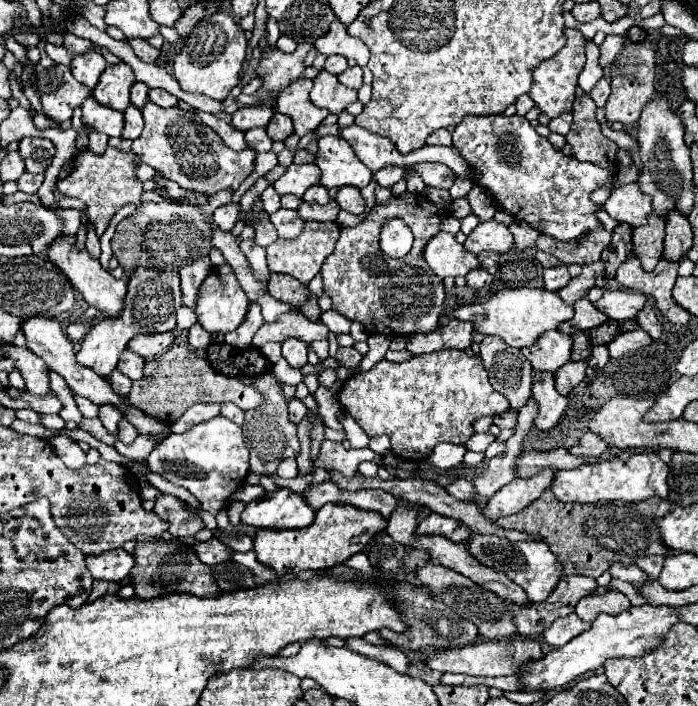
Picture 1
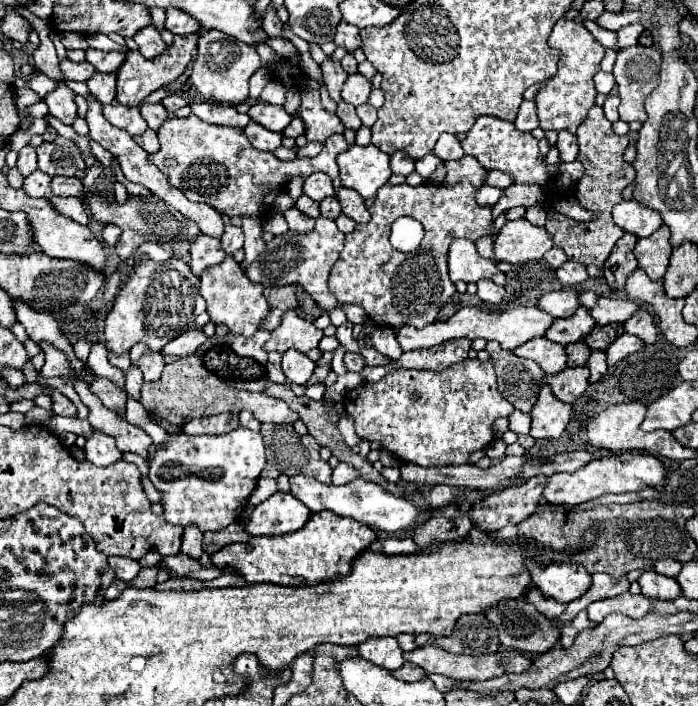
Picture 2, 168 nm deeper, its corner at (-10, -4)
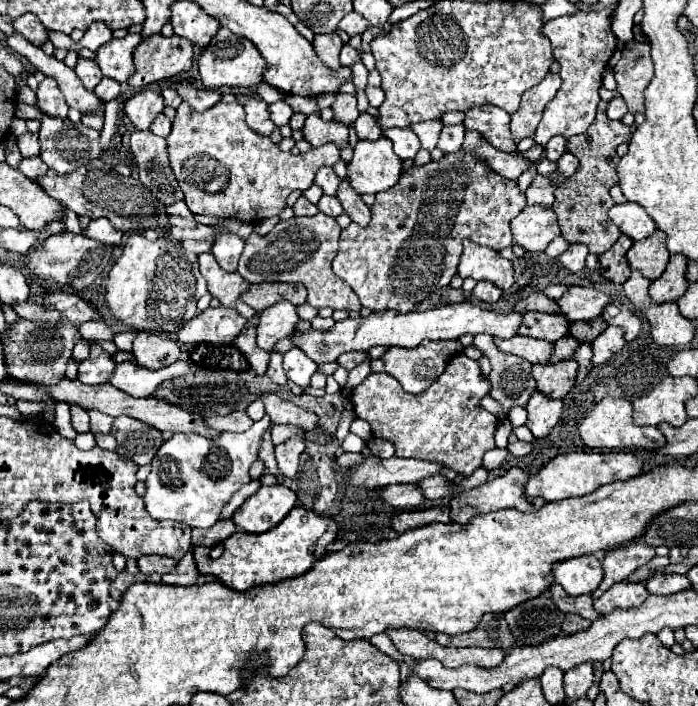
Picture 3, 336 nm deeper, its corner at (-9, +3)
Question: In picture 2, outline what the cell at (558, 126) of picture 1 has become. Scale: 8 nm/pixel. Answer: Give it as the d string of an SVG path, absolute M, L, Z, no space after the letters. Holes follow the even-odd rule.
M560 131L558 133L558 143L556 147L560 149L560 159L562 161L574 161L578 155L578 145L576 145L576 135L570 131Z

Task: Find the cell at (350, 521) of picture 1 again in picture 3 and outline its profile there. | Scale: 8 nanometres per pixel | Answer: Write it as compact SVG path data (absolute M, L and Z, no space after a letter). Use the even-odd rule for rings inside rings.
M293 508L277 528L271 528L263 534L249 534L249 532L233 532L223 542L223 554L217 560L209 558L209 548L195 546L193 558L197 564L199 574L215 576L225 586L233 590L249 590L257 584L273 584L285 578L301 576L311 568L315 560L319 560L327 552L327 544L335 542L337 538L337 524L331 518L319 516L317 512L309 512L305 508Z

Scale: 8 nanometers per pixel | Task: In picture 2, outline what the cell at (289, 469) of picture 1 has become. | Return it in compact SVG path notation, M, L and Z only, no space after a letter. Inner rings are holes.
M260 479L260 481L258 481L258 487L254 489L254 495L250 495L250 503L252 503L252 505L258 505L258 503L262 503L264 499L272 497L276 491L278 491L276 479Z

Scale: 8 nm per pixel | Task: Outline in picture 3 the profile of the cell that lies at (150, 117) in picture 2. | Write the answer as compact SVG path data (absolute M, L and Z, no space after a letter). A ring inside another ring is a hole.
M161 114L161 116L157 116L157 120L151 124L151 128L149 128L153 134L157 134L157 136L169 136L169 132L171 132L171 120L165 116L165 114Z

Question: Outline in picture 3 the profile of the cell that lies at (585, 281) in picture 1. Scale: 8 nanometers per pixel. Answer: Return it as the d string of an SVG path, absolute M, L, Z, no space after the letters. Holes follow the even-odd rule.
M533 292L531 296L521 298L521 300L513 306L513 310L519 312L519 314L529 312L529 310L533 310L533 312L547 312L547 314L553 314L553 312L557 312L557 304L555 304L555 300L545 298L543 292Z

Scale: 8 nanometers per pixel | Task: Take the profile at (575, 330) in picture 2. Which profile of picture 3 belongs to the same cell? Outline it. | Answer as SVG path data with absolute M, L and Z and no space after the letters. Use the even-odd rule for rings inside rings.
M525 312L523 322L517 328L517 334L547 340L547 342L557 342L567 334L567 328L569 328L569 322L565 320L565 316Z

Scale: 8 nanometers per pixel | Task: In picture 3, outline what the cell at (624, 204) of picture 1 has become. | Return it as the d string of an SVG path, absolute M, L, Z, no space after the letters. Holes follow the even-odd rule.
M625 202L625 204L615 204L609 210L609 218L611 222L625 234L629 236L633 242L643 240L647 236L651 236L657 226L653 224L651 216L645 212L643 206L635 204L635 202Z

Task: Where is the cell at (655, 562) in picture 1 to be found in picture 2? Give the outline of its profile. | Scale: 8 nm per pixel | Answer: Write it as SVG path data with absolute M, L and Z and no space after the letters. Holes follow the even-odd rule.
M662 559L654 565L654 571L660 575L666 575L666 577L676 577L680 569L682 569L682 563L678 563L674 559Z

